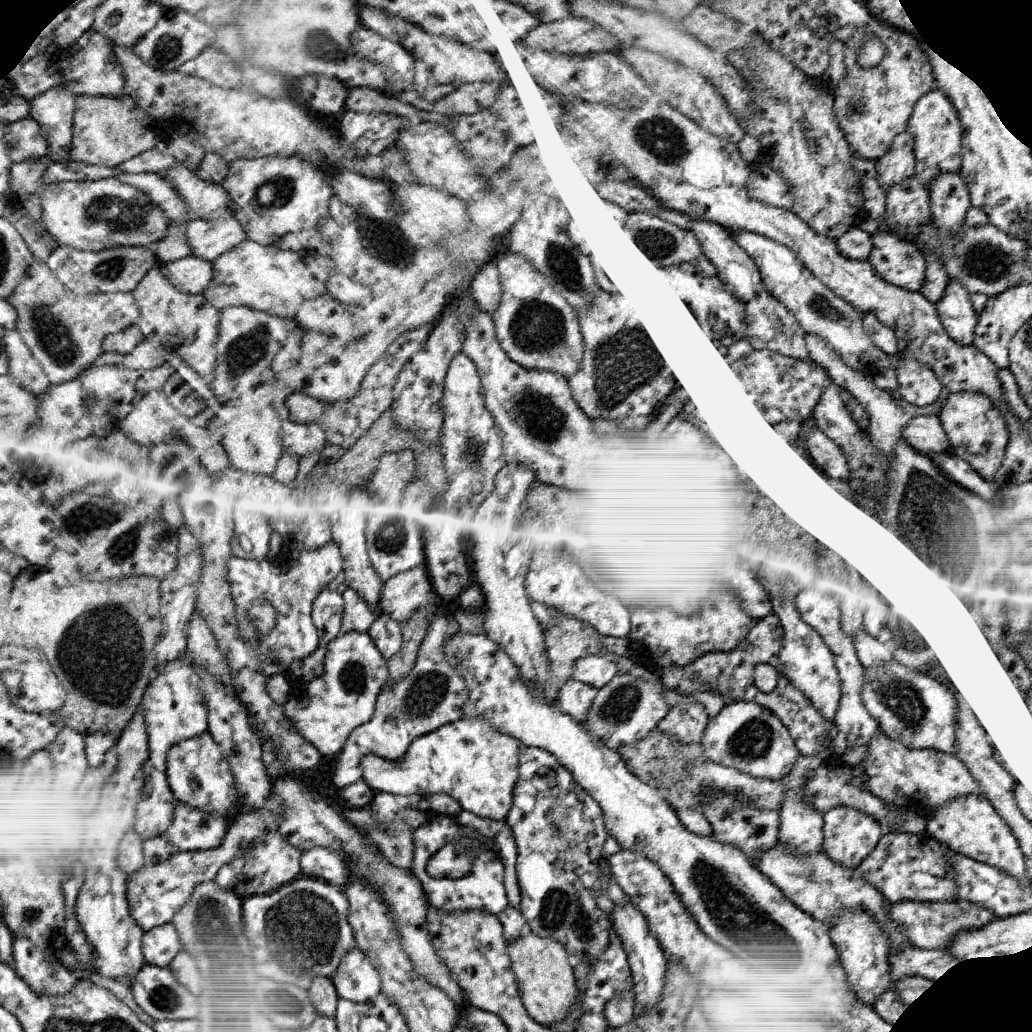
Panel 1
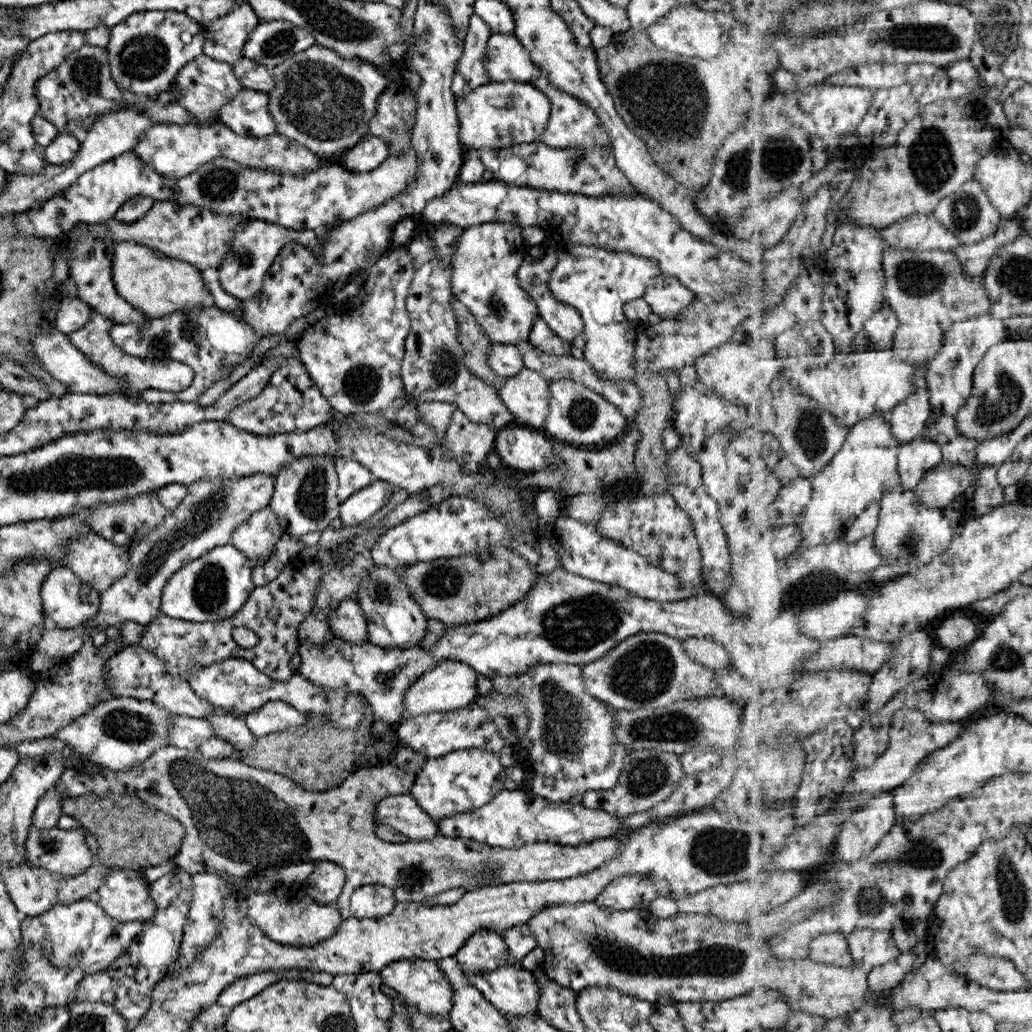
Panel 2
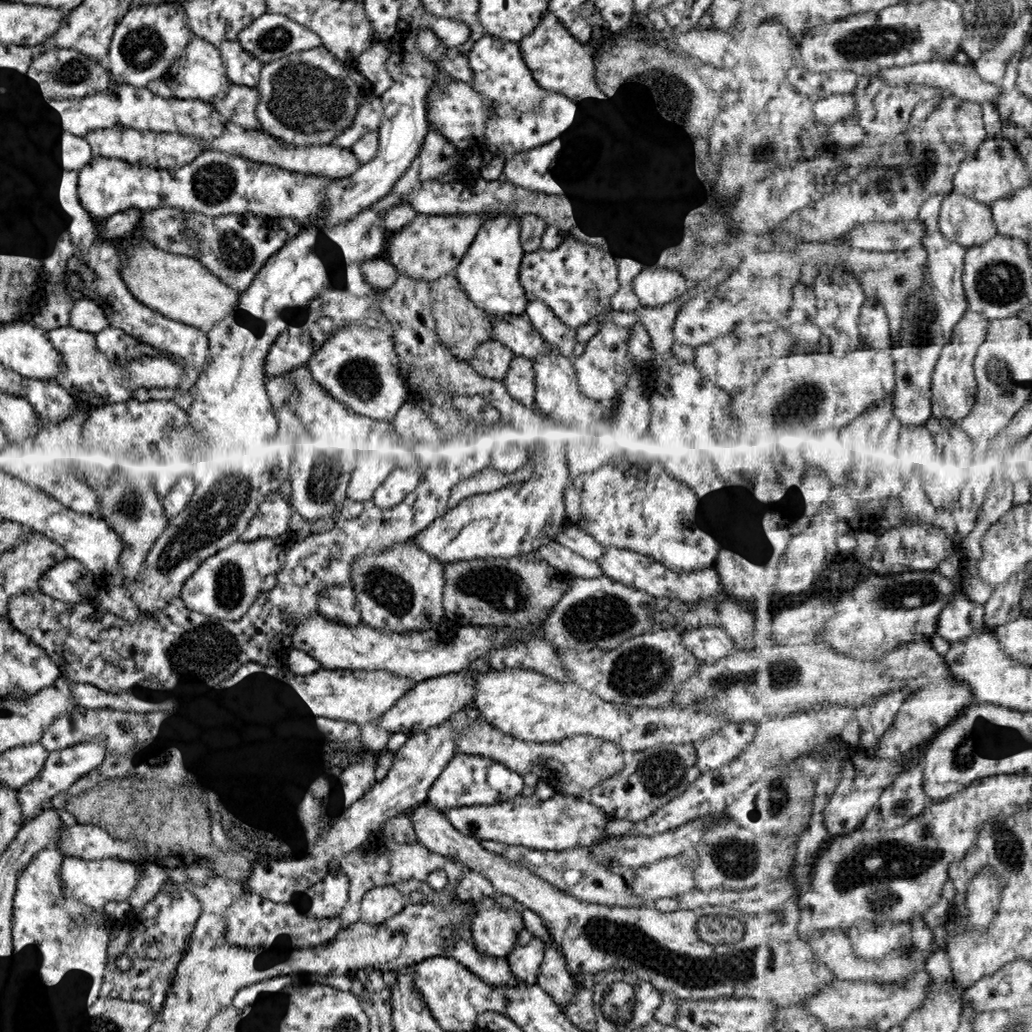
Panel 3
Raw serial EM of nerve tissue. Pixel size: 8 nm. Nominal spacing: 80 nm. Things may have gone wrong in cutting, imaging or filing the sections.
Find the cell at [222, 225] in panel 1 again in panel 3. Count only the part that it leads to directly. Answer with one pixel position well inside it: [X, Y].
[917, 448]

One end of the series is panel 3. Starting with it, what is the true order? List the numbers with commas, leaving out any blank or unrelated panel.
3, 2, 1

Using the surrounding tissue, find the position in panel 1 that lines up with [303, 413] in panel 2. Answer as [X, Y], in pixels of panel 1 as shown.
[549, 768]

